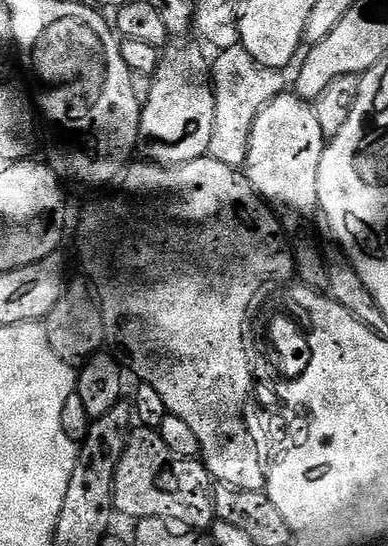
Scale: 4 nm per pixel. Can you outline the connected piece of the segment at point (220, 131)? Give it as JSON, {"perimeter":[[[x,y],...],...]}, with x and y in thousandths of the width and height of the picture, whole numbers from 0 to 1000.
{"perimeter":[[[611,81],[572,92],[541,121],[544,152],[554,167],[554,209],[549,211],[549,255],[539,255],[539,284],[580,306],[624,311],[637,300],[642,247],[662,211],[706,178],[732,168],[732,136],[714,126],[686,126]]]}

